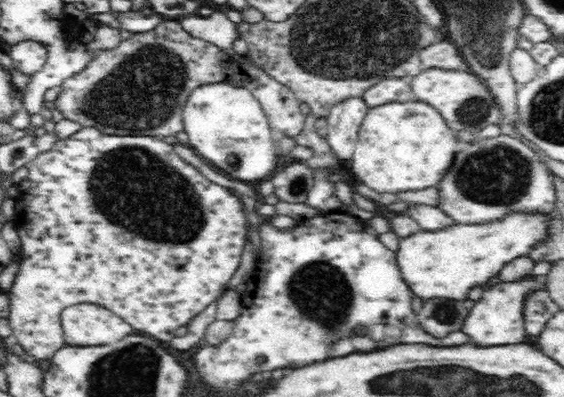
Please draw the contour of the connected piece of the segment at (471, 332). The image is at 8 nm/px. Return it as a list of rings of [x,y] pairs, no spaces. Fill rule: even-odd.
[[[529,278],[521,283],[499,283],[493,289],[484,291],[483,297],[473,305],[461,331],[469,337],[475,347],[499,347],[499,345],[517,345],[527,341],[523,325],[523,301],[529,292],[544,287],[541,280],[531,281]]]

